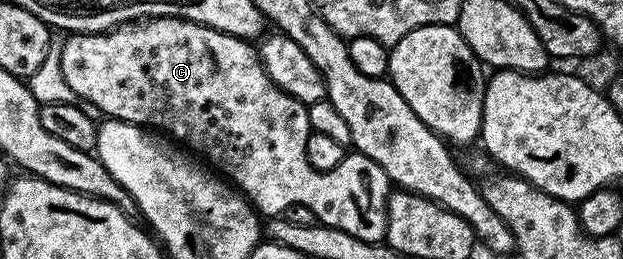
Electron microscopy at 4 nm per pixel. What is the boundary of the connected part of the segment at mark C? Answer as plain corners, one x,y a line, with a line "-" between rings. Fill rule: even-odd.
179,16
136,20
109,32
79,32
67,35
65,39
60,44
64,82
68,82
79,100
92,102
92,106
100,109
103,117
140,124
165,134
221,173
263,217
281,217
288,206
299,204
308,206
308,210
316,214
319,224
344,230
344,234
352,234
364,242
385,241
386,203
392,185
384,170
357,150
347,154
340,166
327,172
310,165
306,157
306,143
311,133
308,107
272,82
262,65
259,49
251,41
191,20
182,20

